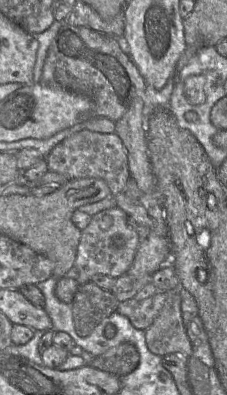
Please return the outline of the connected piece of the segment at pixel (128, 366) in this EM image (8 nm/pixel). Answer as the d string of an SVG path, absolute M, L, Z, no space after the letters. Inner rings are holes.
M123 343L111 348L101 356L95 357L90 366L114 374L118 377L133 372L139 365L140 356L137 348L130 343Z

